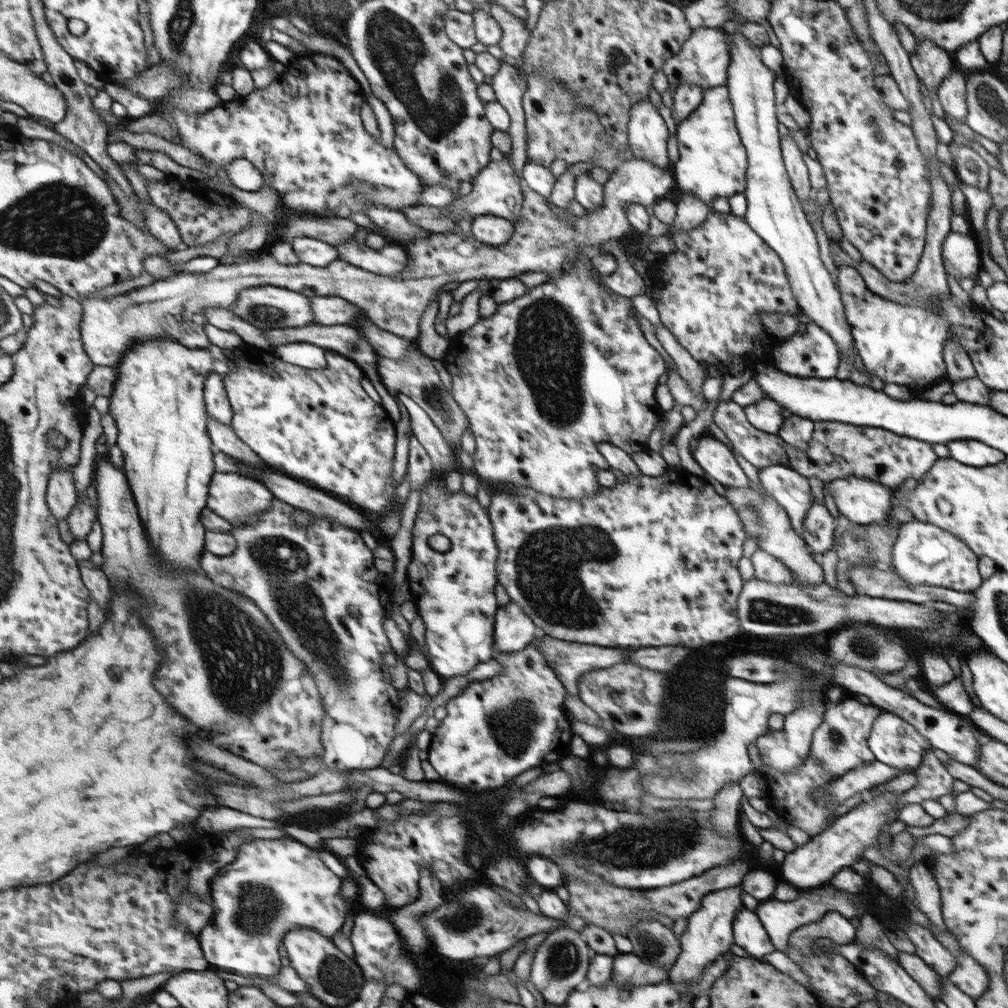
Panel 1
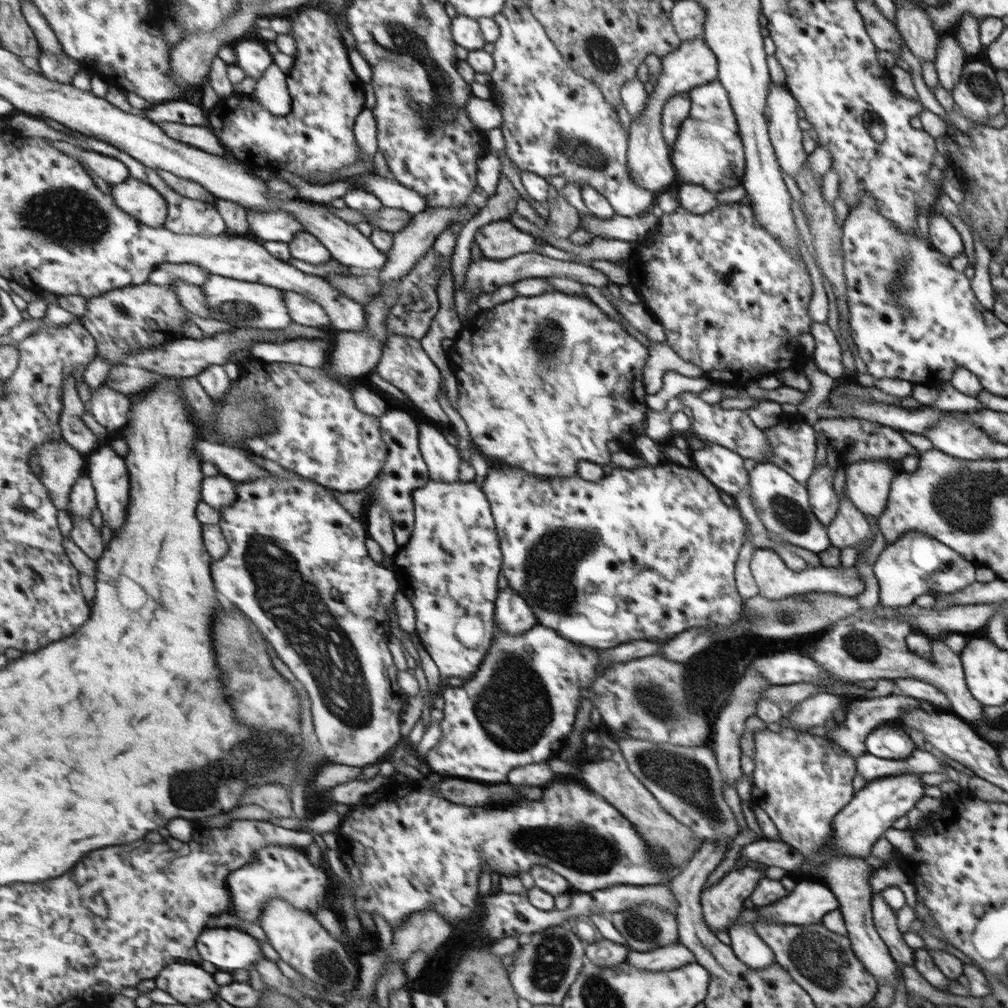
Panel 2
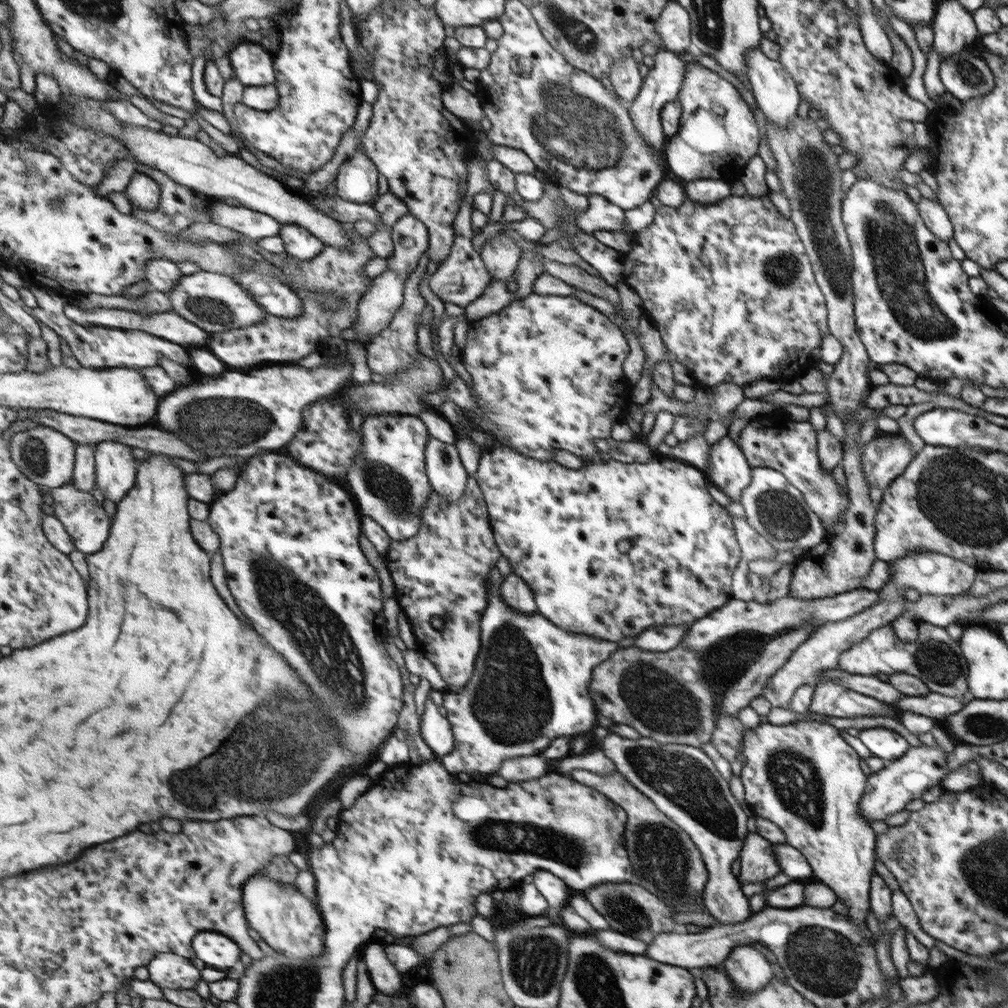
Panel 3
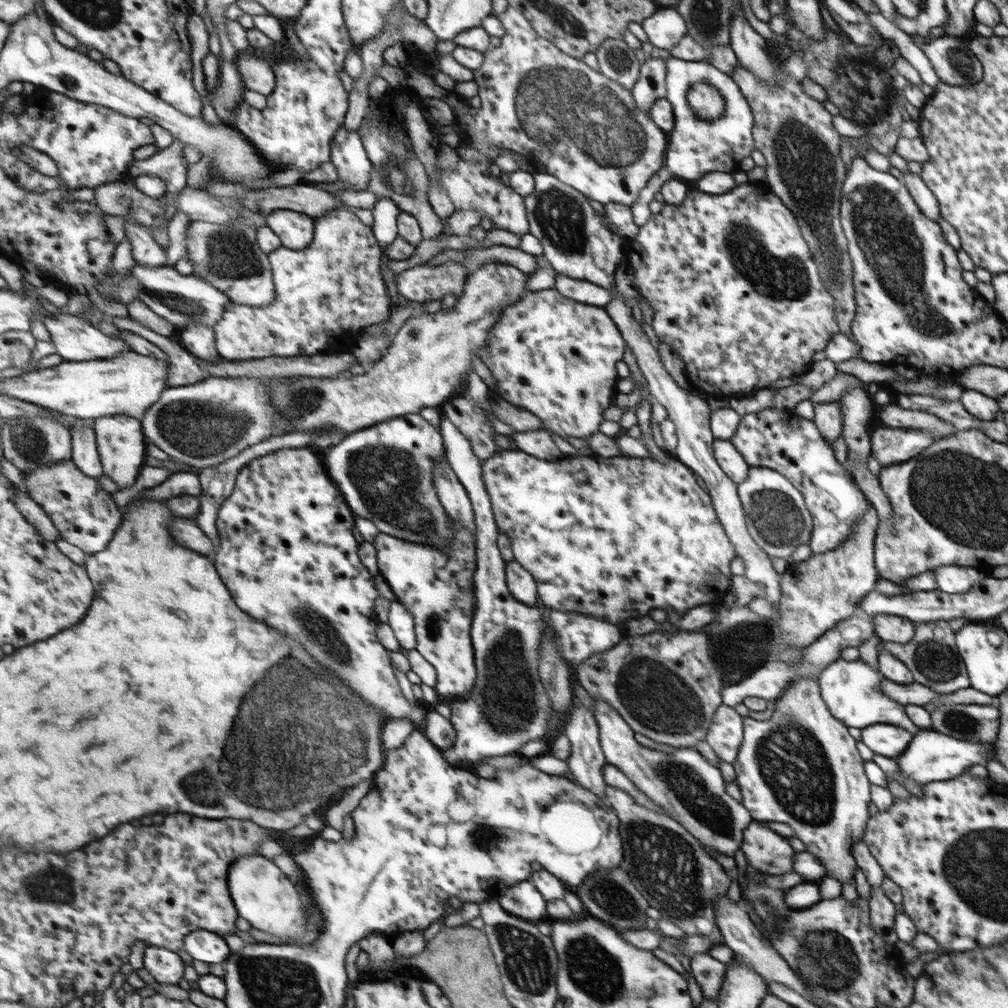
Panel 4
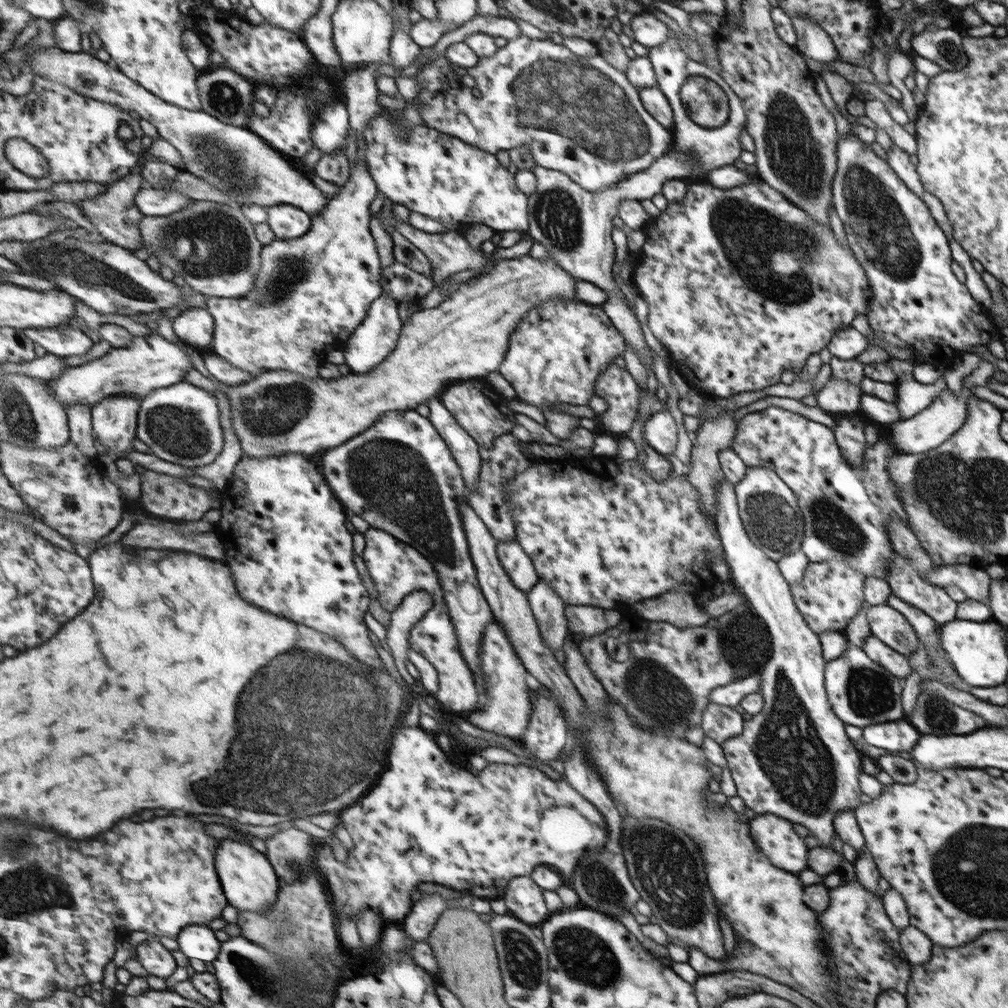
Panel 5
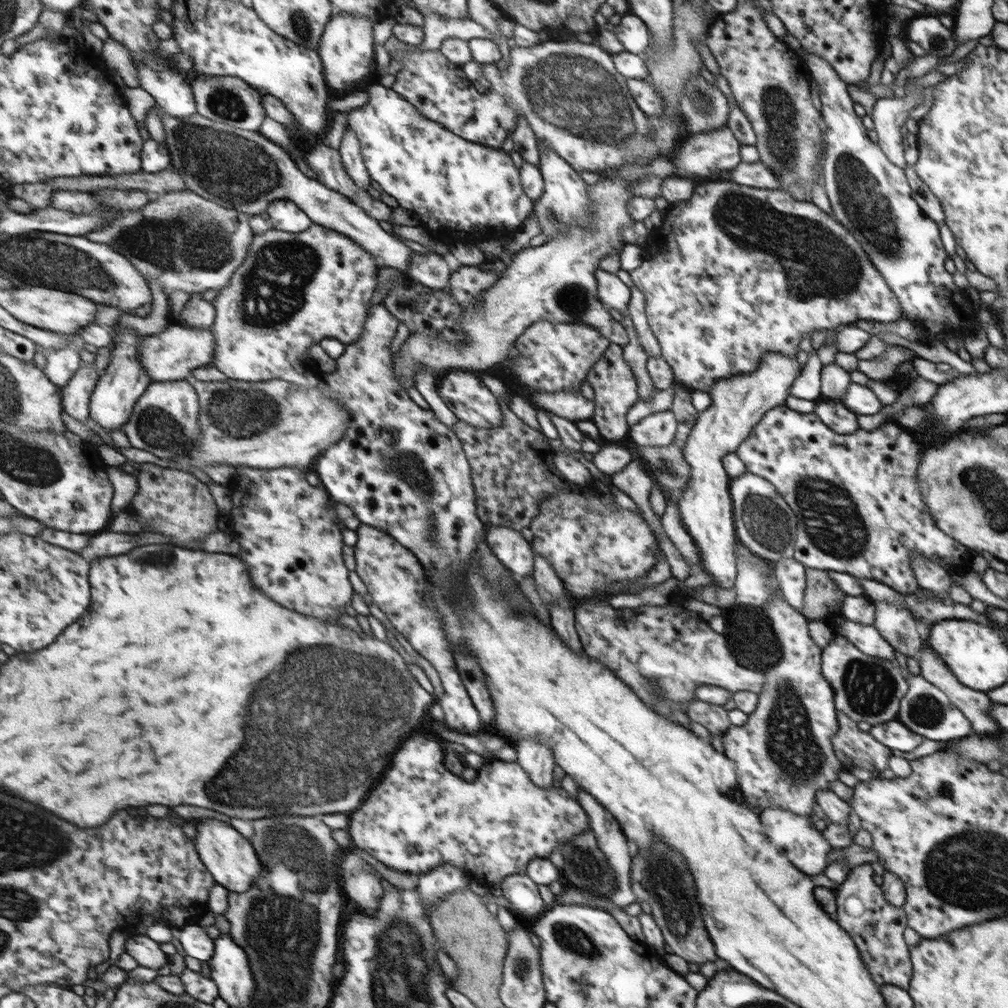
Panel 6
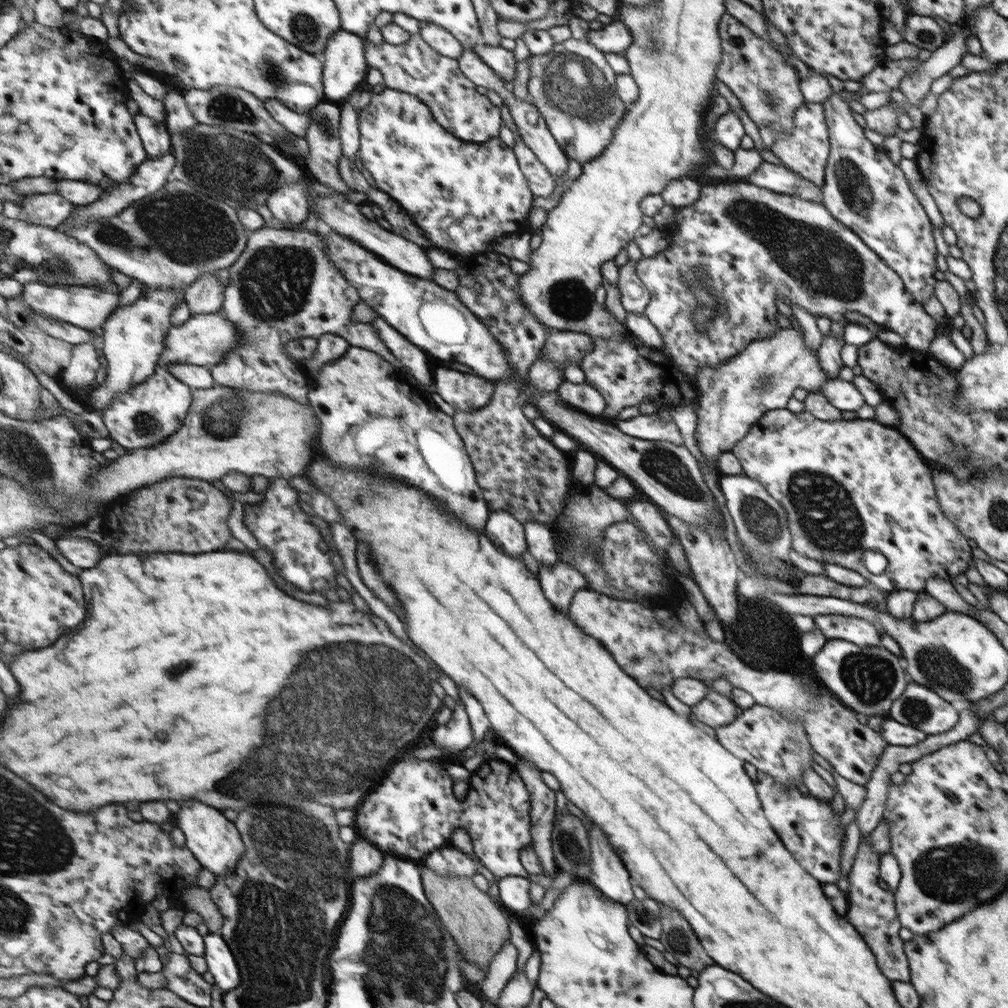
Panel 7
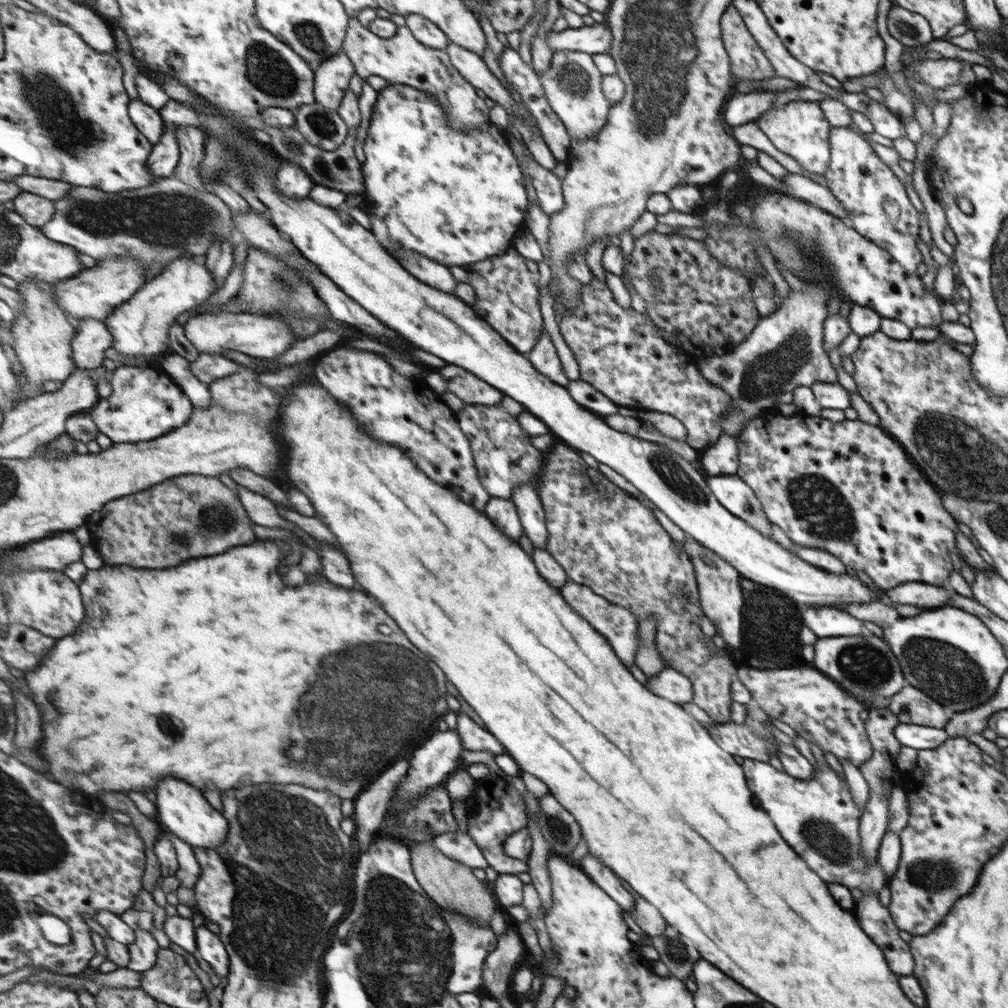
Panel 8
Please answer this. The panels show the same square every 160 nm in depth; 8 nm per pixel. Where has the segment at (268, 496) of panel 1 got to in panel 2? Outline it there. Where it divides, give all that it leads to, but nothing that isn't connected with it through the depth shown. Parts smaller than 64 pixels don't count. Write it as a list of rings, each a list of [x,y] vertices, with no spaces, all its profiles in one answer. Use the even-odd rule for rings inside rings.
[[[223,474],[206,477],[202,484],[203,501],[217,511],[221,511],[225,506],[230,506],[240,498],[238,485],[239,482]]]

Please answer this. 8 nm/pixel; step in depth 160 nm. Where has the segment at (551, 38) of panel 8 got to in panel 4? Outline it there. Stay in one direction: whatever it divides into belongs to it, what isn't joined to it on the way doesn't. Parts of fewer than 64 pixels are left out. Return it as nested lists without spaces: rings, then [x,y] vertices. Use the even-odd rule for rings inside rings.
[[[664,7],[660,11],[655,11],[639,24],[650,44],[656,48],[663,48],[663,50],[676,46],[686,32],[683,18],[672,7]]]

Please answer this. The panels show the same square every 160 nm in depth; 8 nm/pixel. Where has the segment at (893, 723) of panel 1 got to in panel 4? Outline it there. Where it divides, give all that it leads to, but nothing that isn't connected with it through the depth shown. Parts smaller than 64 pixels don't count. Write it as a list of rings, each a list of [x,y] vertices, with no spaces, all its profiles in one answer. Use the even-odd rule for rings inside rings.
[[[873,724],[862,728],[861,742],[873,753],[881,756],[897,757],[908,747],[911,742],[911,733],[905,728],[889,724]]]

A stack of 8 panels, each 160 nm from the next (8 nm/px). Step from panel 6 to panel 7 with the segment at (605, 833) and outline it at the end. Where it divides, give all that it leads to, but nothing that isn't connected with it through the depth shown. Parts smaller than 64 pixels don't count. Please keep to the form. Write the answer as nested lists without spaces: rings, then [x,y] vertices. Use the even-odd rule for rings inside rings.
[[[591,824],[589,828],[590,876],[588,881],[606,898],[627,904],[633,900],[629,886],[629,872],[611,850],[603,832]]]

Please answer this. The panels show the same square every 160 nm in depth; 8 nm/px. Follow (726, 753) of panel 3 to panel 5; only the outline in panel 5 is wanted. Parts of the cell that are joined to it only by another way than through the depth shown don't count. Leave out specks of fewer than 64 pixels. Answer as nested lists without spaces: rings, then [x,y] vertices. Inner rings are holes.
[[[709,703],[699,714],[699,726],[704,737],[721,746],[723,741],[733,739],[741,733],[745,716],[739,715],[734,709],[719,704]]]

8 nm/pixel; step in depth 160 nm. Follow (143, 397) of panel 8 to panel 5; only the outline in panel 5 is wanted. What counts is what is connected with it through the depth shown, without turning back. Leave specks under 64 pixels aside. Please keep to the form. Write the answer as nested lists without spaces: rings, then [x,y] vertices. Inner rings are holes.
[[[181,381],[167,388],[158,388],[141,400],[141,408],[138,422],[138,438],[145,441],[151,447],[152,454],[181,465],[182,467],[207,466],[217,460],[222,454],[226,440],[225,432],[221,428],[221,410],[217,404],[215,395],[204,388],[191,384],[188,381]]]

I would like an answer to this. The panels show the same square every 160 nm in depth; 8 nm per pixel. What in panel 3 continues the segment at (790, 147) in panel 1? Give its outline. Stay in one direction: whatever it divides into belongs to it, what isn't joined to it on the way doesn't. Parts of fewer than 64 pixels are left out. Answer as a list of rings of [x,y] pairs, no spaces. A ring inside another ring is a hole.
[[[758,48],[746,52],[746,75],[754,100],[765,116],[766,122],[770,122],[778,128],[789,127],[788,124],[796,116],[797,104],[800,101],[800,96],[790,74],[787,74],[787,71],[777,61],[765,57]]]

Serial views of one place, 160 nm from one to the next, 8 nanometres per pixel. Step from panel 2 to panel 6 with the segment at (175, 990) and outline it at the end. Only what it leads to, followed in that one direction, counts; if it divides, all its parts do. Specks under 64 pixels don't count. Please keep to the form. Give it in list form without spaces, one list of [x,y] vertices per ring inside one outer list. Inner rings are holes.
[[[147,935],[128,936],[125,950],[140,966],[159,970],[169,963],[169,956],[161,950],[161,943],[151,940]]]

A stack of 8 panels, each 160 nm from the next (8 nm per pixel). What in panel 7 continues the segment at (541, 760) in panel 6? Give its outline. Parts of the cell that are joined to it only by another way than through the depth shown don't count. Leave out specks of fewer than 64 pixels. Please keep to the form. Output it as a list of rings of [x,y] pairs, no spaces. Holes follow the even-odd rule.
[[[518,758],[515,770],[524,782],[530,796],[531,848],[540,860],[542,874],[554,878],[559,868],[551,849],[552,820],[555,815],[555,793],[547,788],[539,776],[539,770],[527,759]]]

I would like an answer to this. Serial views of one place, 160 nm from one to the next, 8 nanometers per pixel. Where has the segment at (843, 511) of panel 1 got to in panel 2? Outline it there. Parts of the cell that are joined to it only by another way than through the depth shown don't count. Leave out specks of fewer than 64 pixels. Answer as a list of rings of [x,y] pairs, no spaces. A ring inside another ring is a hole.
[[[860,460],[844,466],[845,485],[842,488],[844,496],[861,515],[871,515],[875,519],[885,512],[888,502],[888,492],[891,490],[892,478],[900,471],[899,466],[886,460]]]

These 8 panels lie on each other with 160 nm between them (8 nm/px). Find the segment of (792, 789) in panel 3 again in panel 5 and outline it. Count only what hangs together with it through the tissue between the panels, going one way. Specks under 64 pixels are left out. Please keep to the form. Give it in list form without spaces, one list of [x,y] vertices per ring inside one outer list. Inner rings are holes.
[[[669,148],[667,153],[657,159],[651,167],[628,175],[614,186],[597,192],[589,192],[575,184],[566,174],[533,165],[529,169],[536,180],[536,187],[529,193],[529,233],[535,243],[542,245],[548,258],[555,261],[576,281],[587,281],[607,293],[607,302],[601,304],[604,313],[616,331],[624,336],[625,342],[632,348],[632,354],[639,357],[639,363],[645,369],[651,369],[652,350],[647,347],[639,323],[633,310],[629,308],[621,290],[613,281],[611,265],[615,256],[615,246],[611,240],[611,218],[617,214],[617,205],[622,200],[650,199],[661,192],[662,182],[667,179],[686,180],[690,175],[701,175],[704,170],[698,168],[696,160],[688,154]],[[723,479],[717,486],[716,486],[716,500],[717,500],[717,507],[715,509],[714,520],[715,520],[715,529],[717,530],[721,544],[723,544],[723,555],[724,560],[727,566],[730,568],[730,583],[733,585],[735,589],[738,589],[740,593],[744,596],[745,602],[753,608],[753,612],[757,612],[761,617],[761,620],[767,624],[767,628],[769,628],[769,640],[771,640],[771,658],[767,659],[767,663],[764,664],[762,668],[760,678],[760,692],[759,694],[762,696],[763,707],[761,708],[760,712],[755,715],[748,716],[743,722],[743,728],[741,733],[734,737],[733,739],[729,739],[727,741],[723,741],[721,743],[721,750],[723,751],[726,766],[731,773],[731,779],[733,779],[733,783],[736,786],[736,795],[741,798],[745,807],[752,810],[755,815],[763,815],[763,814],[771,814],[775,816],[779,816],[788,820],[791,823],[801,824],[801,826],[805,826],[808,830],[808,834],[813,836],[813,838],[819,841],[819,847],[824,847],[825,849],[829,849],[831,845],[831,839],[833,835],[836,834],[834,830],[834,814],[838,814],[838,812],[845,812],[846,810],[853,811],[857,806],[859,806],[859,794],[861,794],[861,790],[859,790],[859,784],[857,784],[857,776],[861,774],[861,764],[859,764],[859,754],[853,750],[853,746],[851,746],[851,742],[847,740],[847,736],[845,736],[845,732],[843,732],[843,721],[833,713],[832,706],[829,705],[827,693],[824,689],[824,667],[825,667],[825,660],[822,657],[822,650],[820,649],[820,640],[816,633],[812,631],[808,627],[807,624],[804,623],[804,617],[801,616],[799,609],[796,607],[796,603],[793,600],[793,596],[791,593],[791,587],[788,584],[788,581],[784,579],[784,576],[781,574],[779,566],[776,564],[772,558],[770,558],[757,544],[748,536],[746,532],[743,520],[741,520],[741,516],[739,514],[739,505],[737,504],[737,496],[735,493],[734,485],[732,485],[728,480]]]

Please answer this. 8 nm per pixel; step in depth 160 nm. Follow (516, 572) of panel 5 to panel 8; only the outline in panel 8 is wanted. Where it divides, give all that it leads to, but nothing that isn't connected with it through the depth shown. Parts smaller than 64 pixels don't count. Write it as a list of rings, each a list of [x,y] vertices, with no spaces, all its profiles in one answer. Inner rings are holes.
[[[492,497],[484,512],[505,536],[511,540],[519,538],[523,526],[520,524],[516,506],[512,504],[510,499]]]

